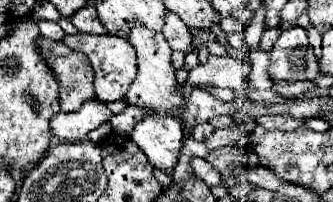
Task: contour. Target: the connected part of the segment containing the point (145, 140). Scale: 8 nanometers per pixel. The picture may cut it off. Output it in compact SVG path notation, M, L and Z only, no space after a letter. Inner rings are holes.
M148 114L134 126L130 138L142 146L152 166L166 172L174 170L180 146L184 142L180 120L174 114Z

